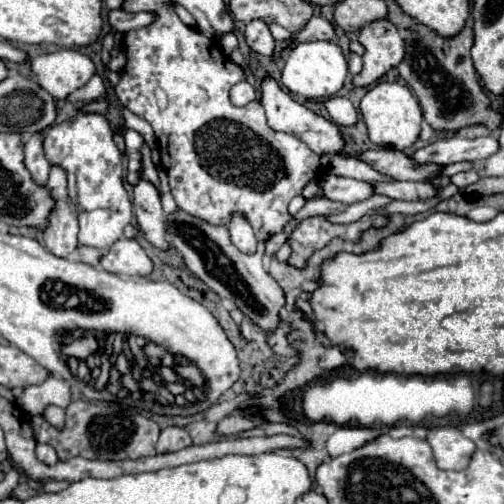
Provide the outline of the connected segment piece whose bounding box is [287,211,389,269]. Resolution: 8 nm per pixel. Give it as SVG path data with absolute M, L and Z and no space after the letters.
M373 211L369 215L363 215L359 221L347 223L347 225L335 225L323 215L307 217L299 221L299 227L293 229L293 235L289 237L291 255L287 259L287 265L293 265L297 269L305 269L309 257L329 245L333 239L343 241L359 241L361 233L367 229L381 229L389 223L389 217Z

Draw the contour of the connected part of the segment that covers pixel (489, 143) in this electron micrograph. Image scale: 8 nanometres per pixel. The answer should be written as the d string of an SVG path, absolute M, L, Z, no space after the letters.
M483 135L475 139L465 137L449 137L435 143L429 143L417 151L413 151L413 157L419 163L433 161L439 165L451 165L457 161L477 161L487 159L489 155L497 153L501 149L499 139L493 135Z

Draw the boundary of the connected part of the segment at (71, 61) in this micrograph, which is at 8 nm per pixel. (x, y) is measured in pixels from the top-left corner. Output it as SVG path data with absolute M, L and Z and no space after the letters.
M59 49L55 53L29 57L29 67L37 75L39 85L57 101L65 101L71 91L85 85L93 73L93 61L77 49Z

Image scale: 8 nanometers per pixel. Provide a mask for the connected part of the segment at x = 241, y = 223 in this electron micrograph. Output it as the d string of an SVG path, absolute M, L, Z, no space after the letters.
M233 213L231 215L231 221L229 221L227 229L229 229L229 235L231 235L233 245L239 251L243 251L243 253L255 253L257 239L253 235L253 229L251 229L249 221L245 217L241 217L241 213Z

